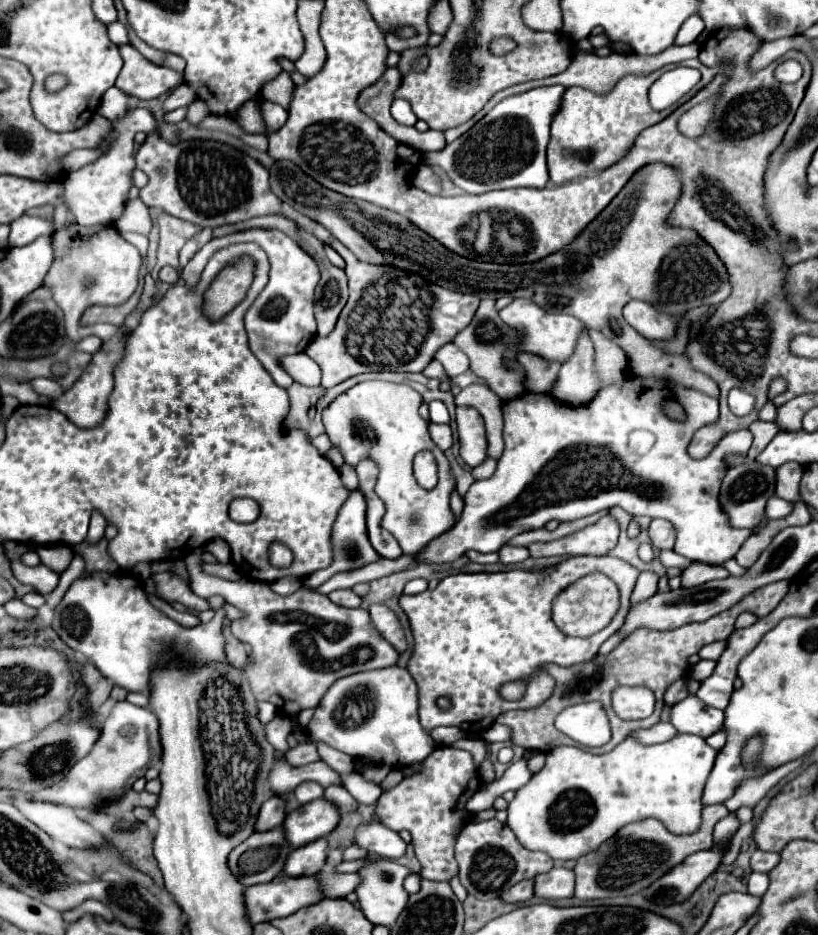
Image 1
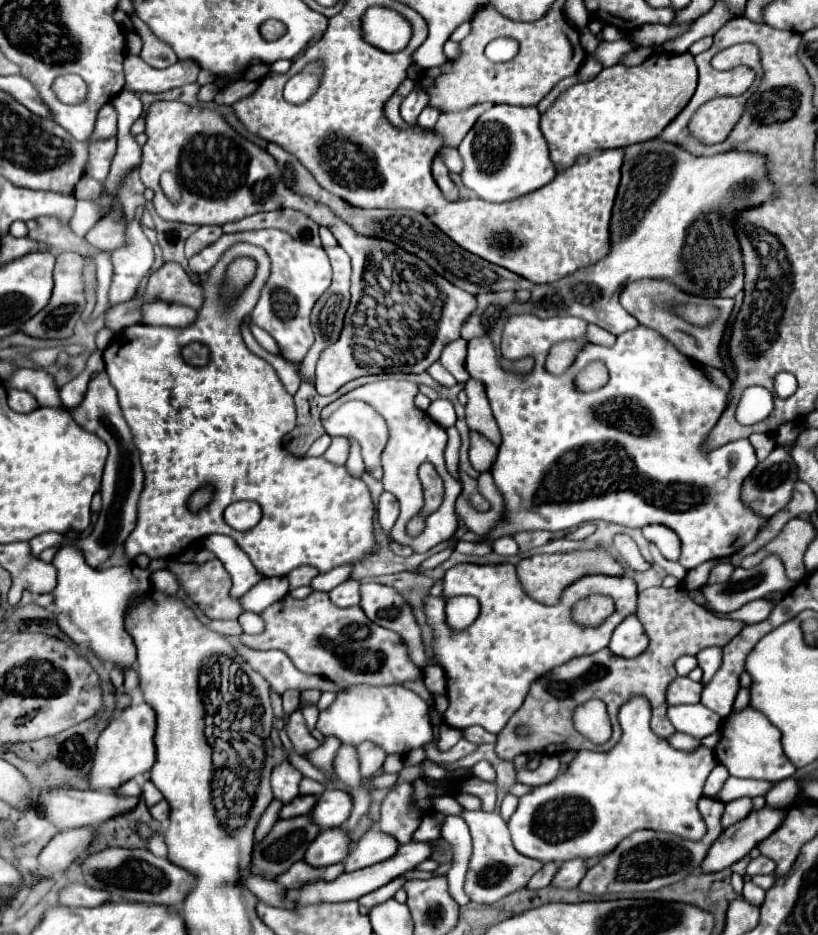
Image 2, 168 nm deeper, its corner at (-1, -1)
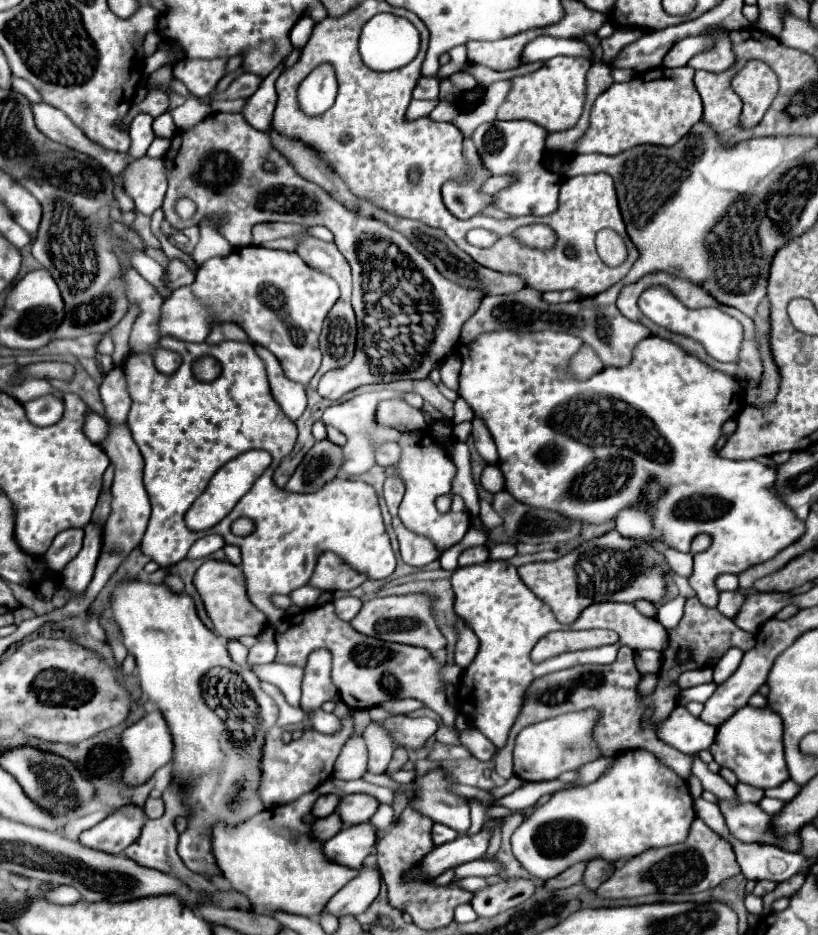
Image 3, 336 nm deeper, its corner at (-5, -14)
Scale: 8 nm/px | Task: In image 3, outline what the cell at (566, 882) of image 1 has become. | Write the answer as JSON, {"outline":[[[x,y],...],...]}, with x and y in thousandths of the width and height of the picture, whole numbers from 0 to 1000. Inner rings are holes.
{"outline":[[[729,918],[719,922],[719,928],[714,933],[714,948],[719,948],[721,952],[729,952],[738,941],[743,941],[751,933],[751,924],[738,920],[738,918]]]}

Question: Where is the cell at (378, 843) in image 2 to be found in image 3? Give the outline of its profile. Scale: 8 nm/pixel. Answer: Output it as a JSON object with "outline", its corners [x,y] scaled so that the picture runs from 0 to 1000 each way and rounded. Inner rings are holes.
{"outline":[[[443,928],[440,935],[425,943],[399,969],[396,975],[418,982],[418,980],[438,980],[447,975],[447,971],[460,963],[465,954],[465,935],[457,928]]]}

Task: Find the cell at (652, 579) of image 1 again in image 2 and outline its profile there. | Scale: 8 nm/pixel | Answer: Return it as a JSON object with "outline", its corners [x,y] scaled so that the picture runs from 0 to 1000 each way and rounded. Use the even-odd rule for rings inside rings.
{"outline":[[[775,656],[753,671],[743,692],[758,703],[778,703],[792,692],[792,681]]]}

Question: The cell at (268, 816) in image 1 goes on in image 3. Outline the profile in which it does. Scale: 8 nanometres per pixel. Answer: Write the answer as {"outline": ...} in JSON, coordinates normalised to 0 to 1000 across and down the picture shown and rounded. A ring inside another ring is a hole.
{"outline":[[[399,849],[399,851],[391,851],[391,853],[389,853],[389,858],[384,860],[384,866],[381,866],[384,875],[396,875],[396,873],[403,873],[403,871],[411,866],[413,858],[416,858],[416,851],[411,851],[411,849]]]}

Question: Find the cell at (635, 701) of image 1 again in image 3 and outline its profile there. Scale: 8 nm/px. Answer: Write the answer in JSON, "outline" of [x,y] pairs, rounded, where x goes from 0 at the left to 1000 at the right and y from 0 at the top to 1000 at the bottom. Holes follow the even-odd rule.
{"outline":[[[778,800],[756,806],[748,821],[729,836],[680,847],[667,860],[655,864],[655,868],[643,875],[626,892],[626,911],[653,939],[672,941],[709,920],[738,918],[743,922],[753,922],[758,918],[780,916],[792,907],[834,901],[841,896],[841,888],[848,875],[848,860],[839,836],[829,832],[819,821],[809,819],[800,806]]]}

